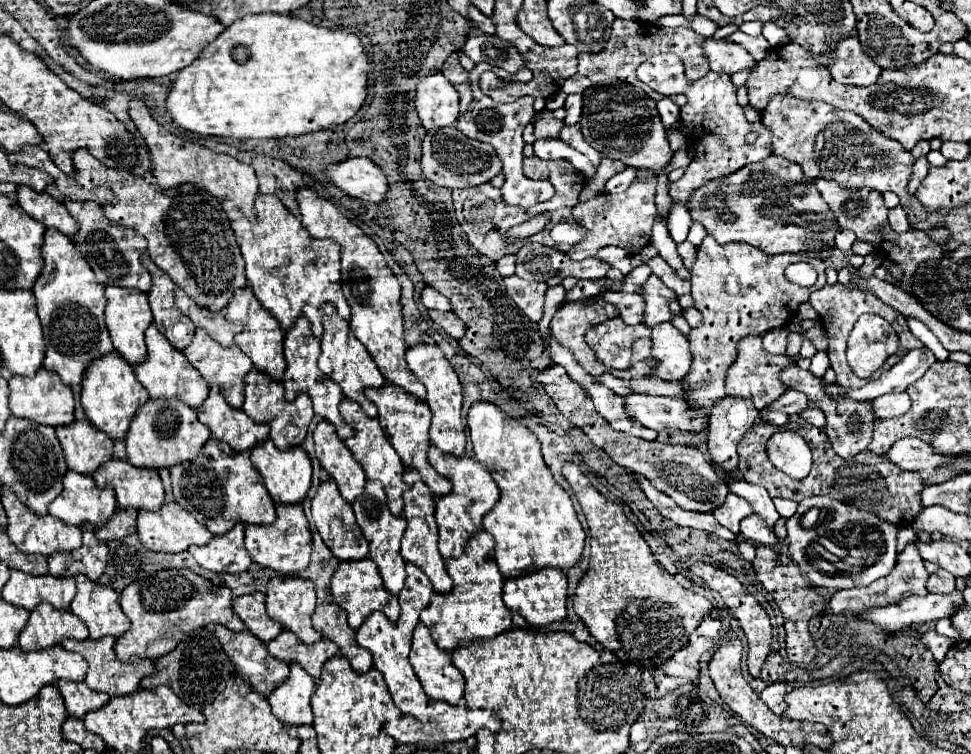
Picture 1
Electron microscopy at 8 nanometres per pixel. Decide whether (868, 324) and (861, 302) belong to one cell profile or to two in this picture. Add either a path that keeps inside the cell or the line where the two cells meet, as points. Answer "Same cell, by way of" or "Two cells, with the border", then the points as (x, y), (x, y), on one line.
Two cells, with the border (846, 353), (846, 342), (858, 318), (864, 314), (875, 314), (886, 319), (899, 336), (898, 351), (892, 356)

